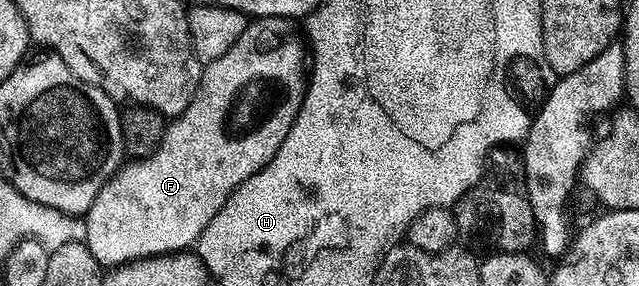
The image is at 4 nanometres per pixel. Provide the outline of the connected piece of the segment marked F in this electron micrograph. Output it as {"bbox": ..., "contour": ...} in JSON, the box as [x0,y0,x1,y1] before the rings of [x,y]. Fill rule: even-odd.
{"bbox":[85,16,309,270],"contour":[[[261,16],[252,19],[247,25],[245,34],[241,34],[241,38],[237,38],[237,42],[233,42],[233,46],[229,46],[229,50],[225,50],[225,54],[221,54],[221,58],[206,61],[197,94],[182,115],[174,117],[168,123],[159,149],[144,160],[132,159],[130,162],[124,163],[123,167],[112,177],[110,183],[101,190],[101,194],[95,199],[90,211],[85,214],[87,225],[85,243],[93,254],[93,258],[97,258],[97,262],[104,269],[114,270],[122,265],[131,264],[134,260],[148,260],[150,256],[170,256],[173,252],[190,249],[198,241],[205,226],[209,226],[209,222],[213,222],[213,214],[217,214],[217,210],[221,210],[221,206],[225,206],[229,194],[233,194],[233,190],[237,190],[237,186],[241,186],[241,182],[245,182],[245,178],[257,174],[257,170],[261,170],[271,161],[273,154],[277,154],[281,142],[285,142],[285,134],[289,134],[289,126],[293,126],[293,122],[297,118],[297,110],[303,104],[303,95],[307,93],[309,79],[308,73],[305,71],[305,40],[300,29],[299,32],[295,29],[295,24],[294,19],[286,16]]]}

